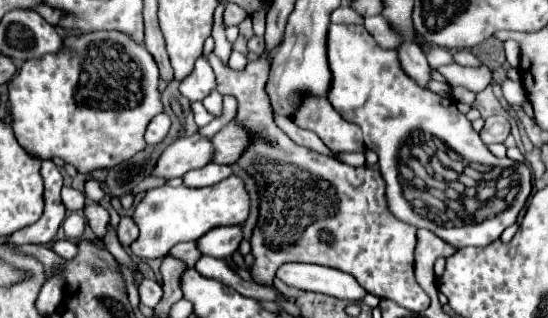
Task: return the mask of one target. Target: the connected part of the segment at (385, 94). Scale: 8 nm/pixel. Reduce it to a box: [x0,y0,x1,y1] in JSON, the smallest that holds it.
[328,24,532,248]

